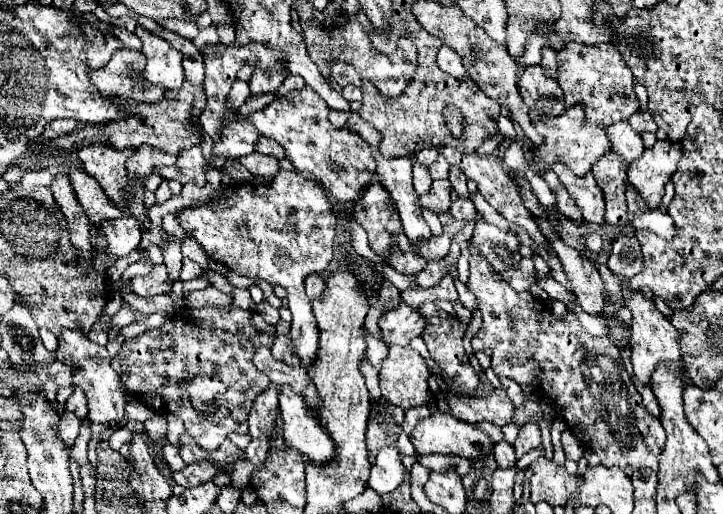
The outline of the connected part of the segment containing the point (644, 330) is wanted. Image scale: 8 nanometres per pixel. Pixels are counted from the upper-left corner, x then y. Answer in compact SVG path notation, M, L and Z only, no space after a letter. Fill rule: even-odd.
M628 284L622 286L624 290L624 304L632 310L632 364L634 364L634 376L638 382L644 386L652 386L652 372L660 366L660 362L674 362L674 364L684 364L684 354L680 350L680 334L676 328L670 324L664 314L660 314L654 306L652 300L644 298L638 290L628 290Z

